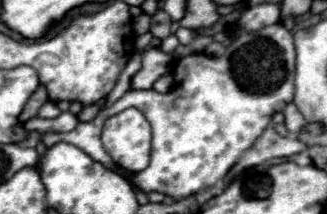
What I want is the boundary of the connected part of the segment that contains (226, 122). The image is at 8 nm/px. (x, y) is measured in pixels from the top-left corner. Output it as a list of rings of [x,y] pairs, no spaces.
[[[282,24],[266,26],[258,32],[246,32],[244,28],[236,26],[230,44],[226,46],[224,56],[206,56],[206,54],[190,54],[186,58],[180,58],[180,62],[174,68],[174,86],[168,94],[158,94],[156,90],[128,90],[120,100],[116,100],[112,106],[102,108],[94,120],[90,122],[78,122],[78,126],[64,134],[46,134],[44,144],[52,146],[56,142],[68,142],[90,154],[94,160],[102,162],[106,168],[114,168],[114,160],[106,154],[102,148],[102,124],[108,116],[114,116],[130,106],[138,108],[146,120],[152,126],[152,158],[146,170],[134,174],[134,184],[140,190],[158,190],[162,194],[168,194],[172,198],[184,198],[198,190],[206,190],[216,184],[218,178],[222,178],[242,156],[244,150],[248,150],[254,140],[264,132],[264,128],[270,124],[272,116],[276,112],[282,112],[286,104],[294,100],[294,44],[292,44],[292,32]]]

